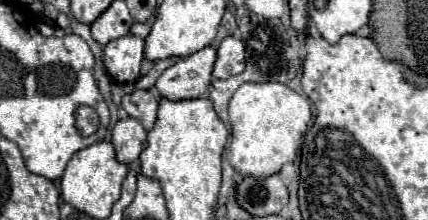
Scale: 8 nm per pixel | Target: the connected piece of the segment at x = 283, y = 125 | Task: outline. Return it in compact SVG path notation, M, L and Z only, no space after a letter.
M243 83L229 101L229 137L223 153L241 175L269 177L295 159L311 121L311 101L283 83Z

